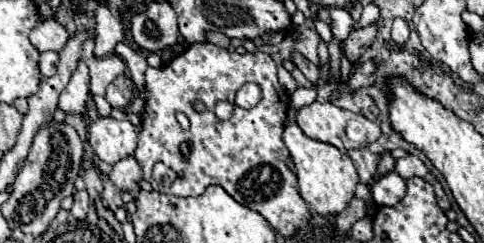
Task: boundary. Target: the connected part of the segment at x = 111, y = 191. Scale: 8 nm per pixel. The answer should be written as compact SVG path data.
M101 176L103 178L103 182L105 182L105 192L103 192L103 198L107 200L107 204L109 204L109 208L115 212L117 208L121 208L121 206L125 206L125 202L121 200L121 190L117 188L117 186L113 186L105 176Z

